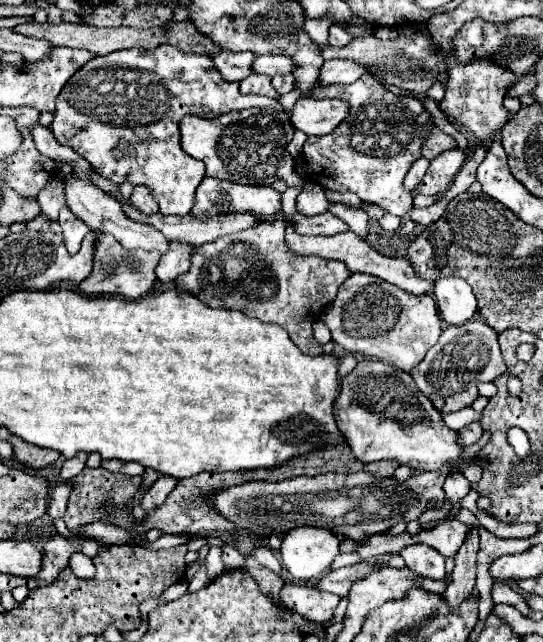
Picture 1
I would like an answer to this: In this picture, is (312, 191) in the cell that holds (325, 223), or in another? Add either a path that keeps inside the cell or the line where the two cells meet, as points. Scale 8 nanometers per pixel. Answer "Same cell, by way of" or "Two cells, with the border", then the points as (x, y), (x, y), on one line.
Two cells, with the border (296, 213), (310, 217), (319, 216), (320, 214), (325, 214), (326, 212), (330, 211)

